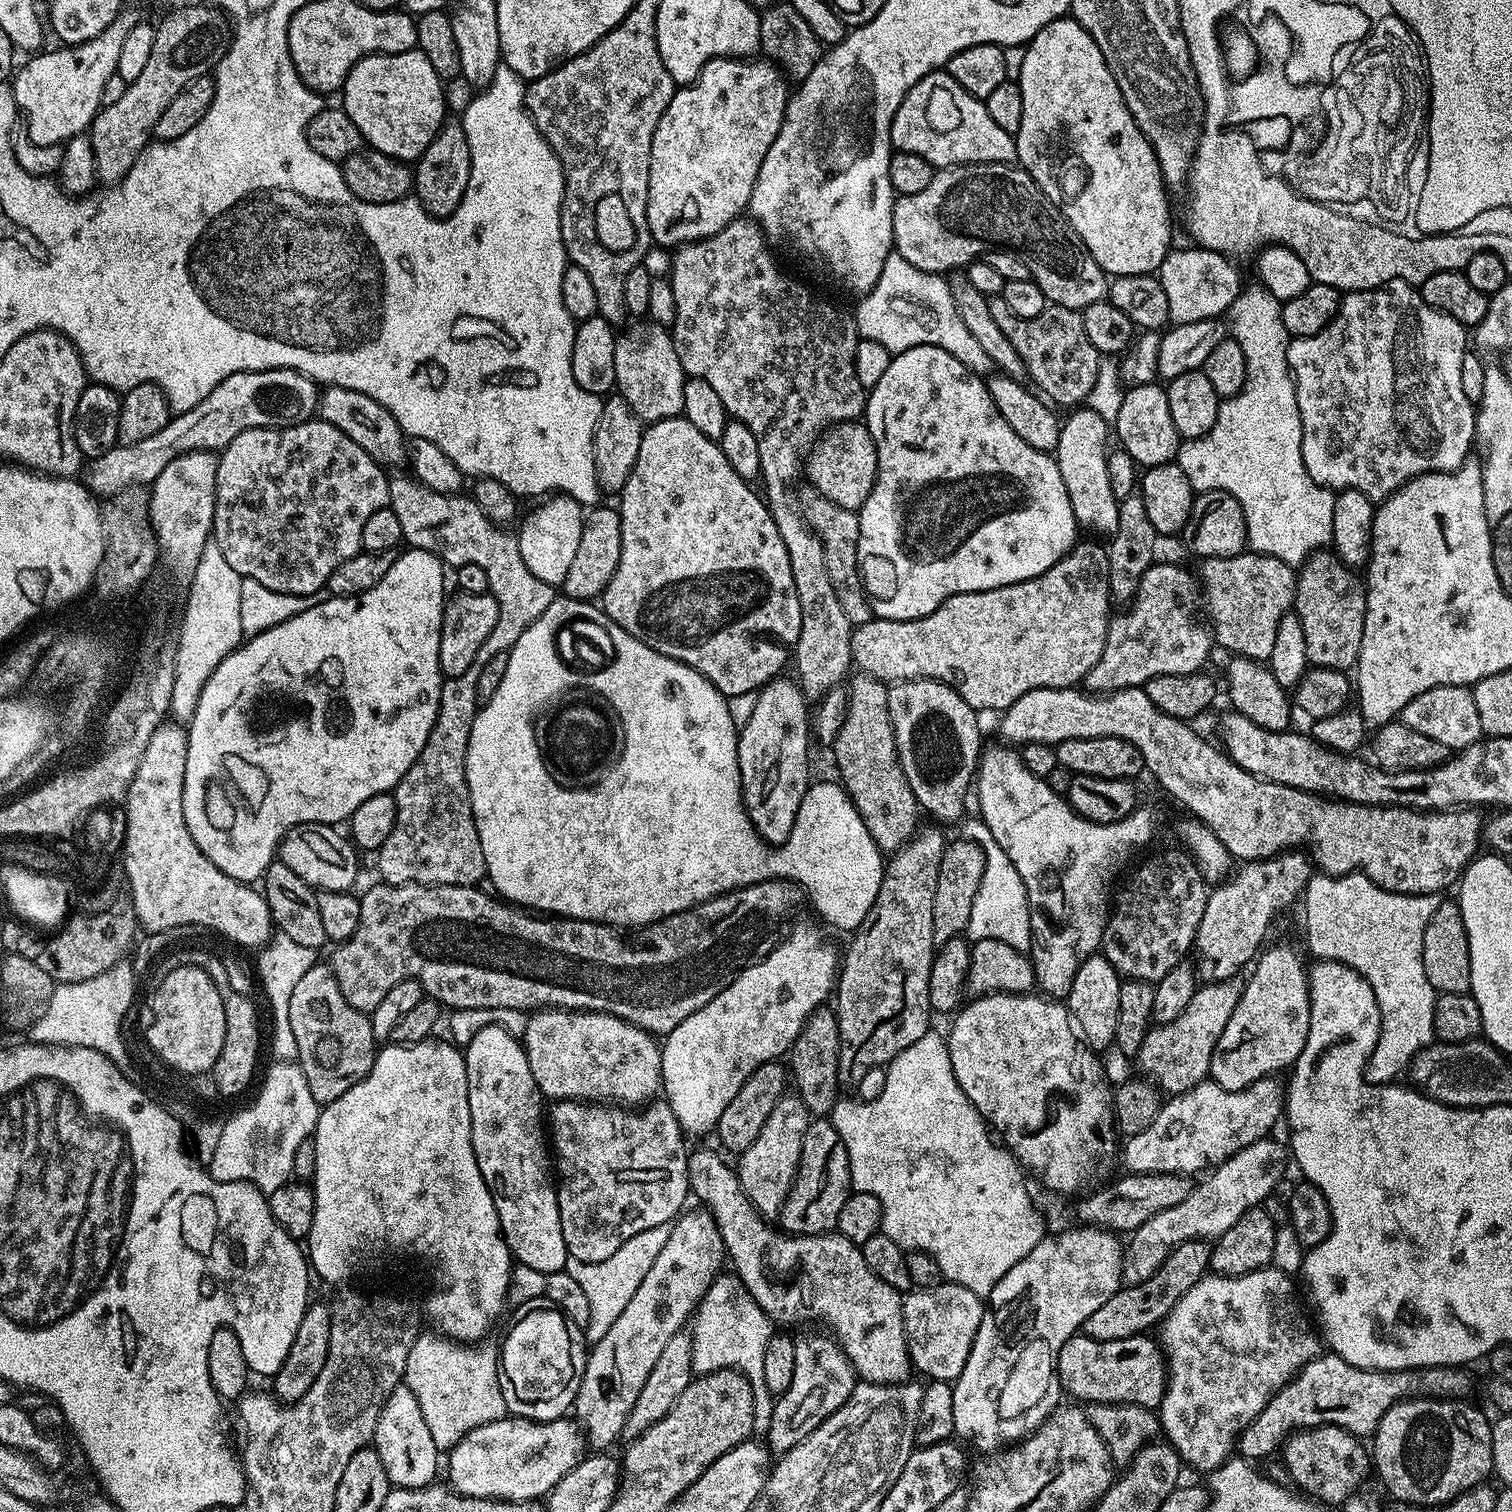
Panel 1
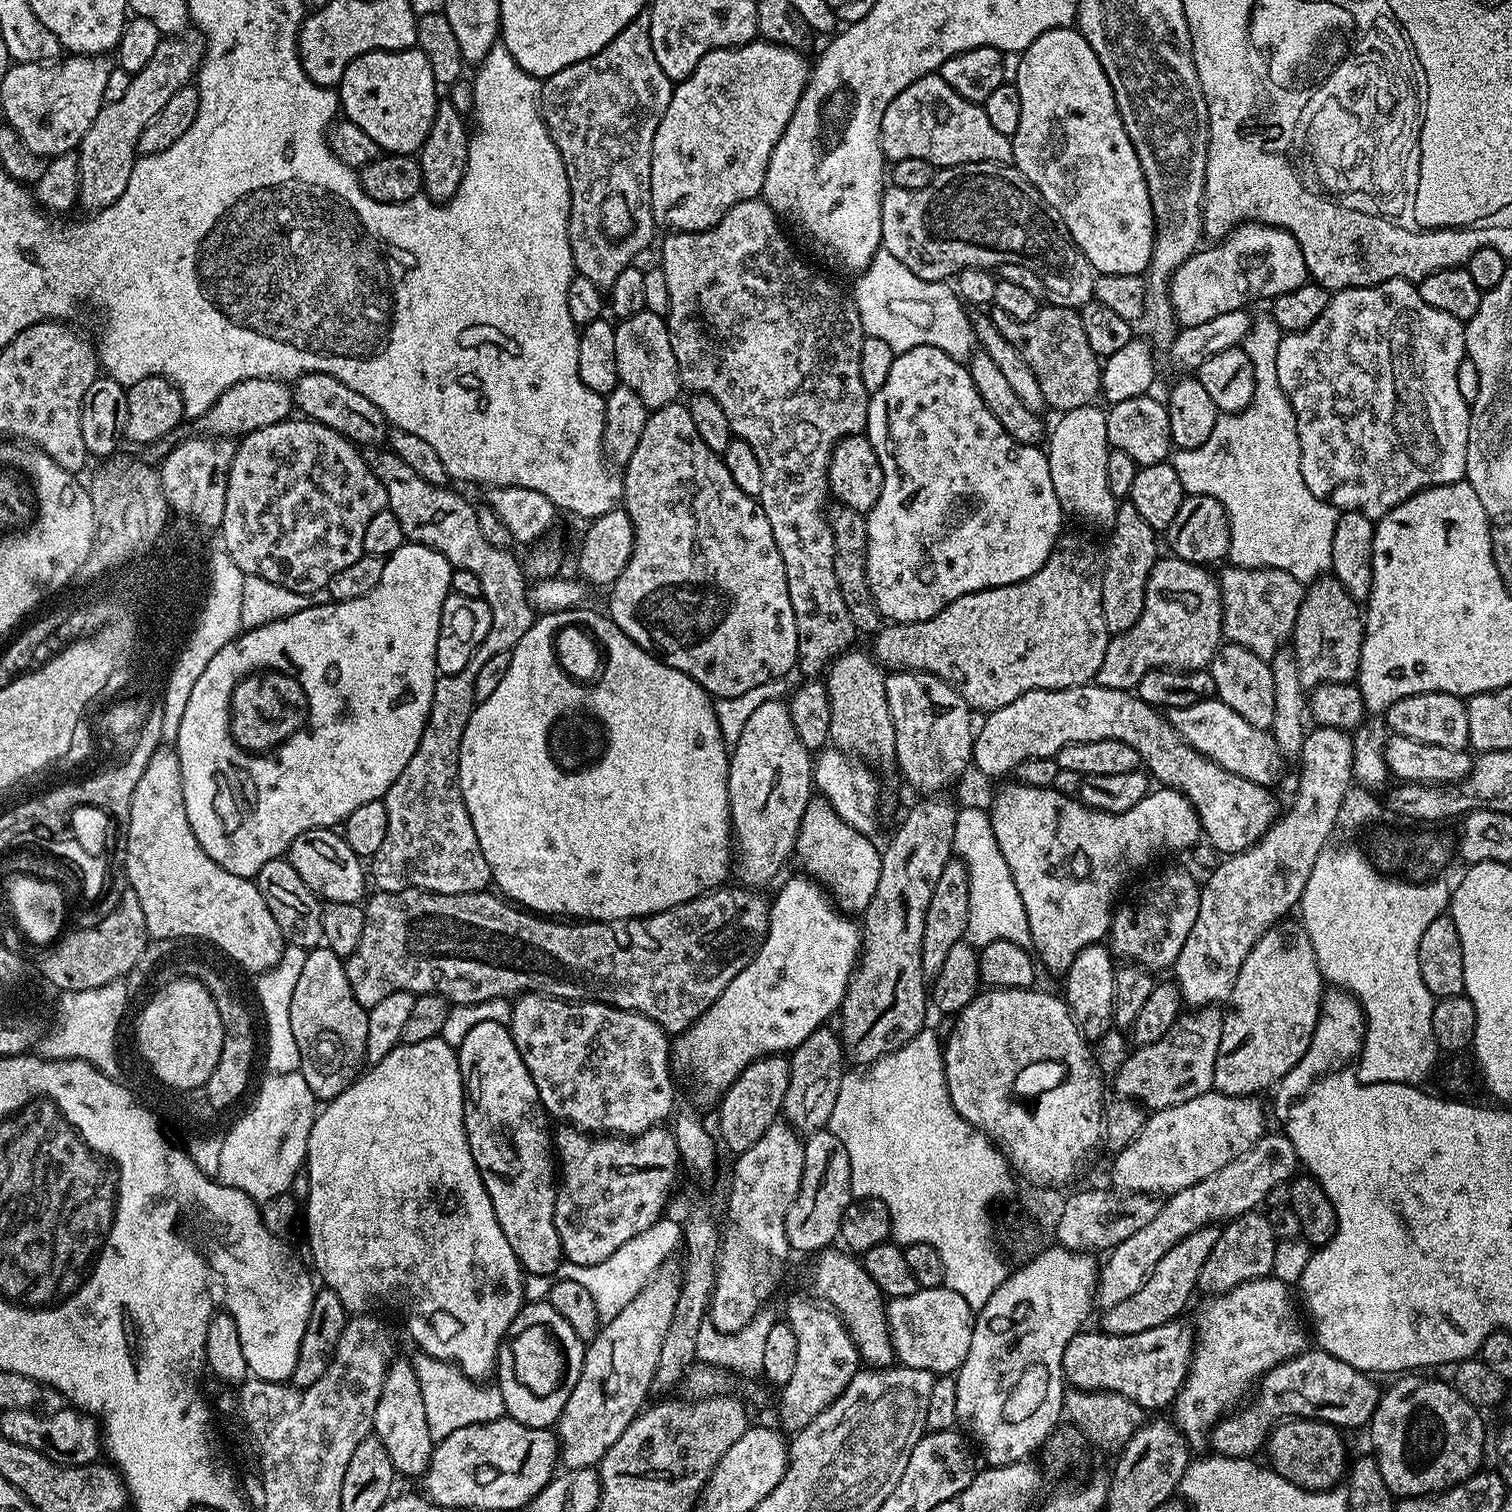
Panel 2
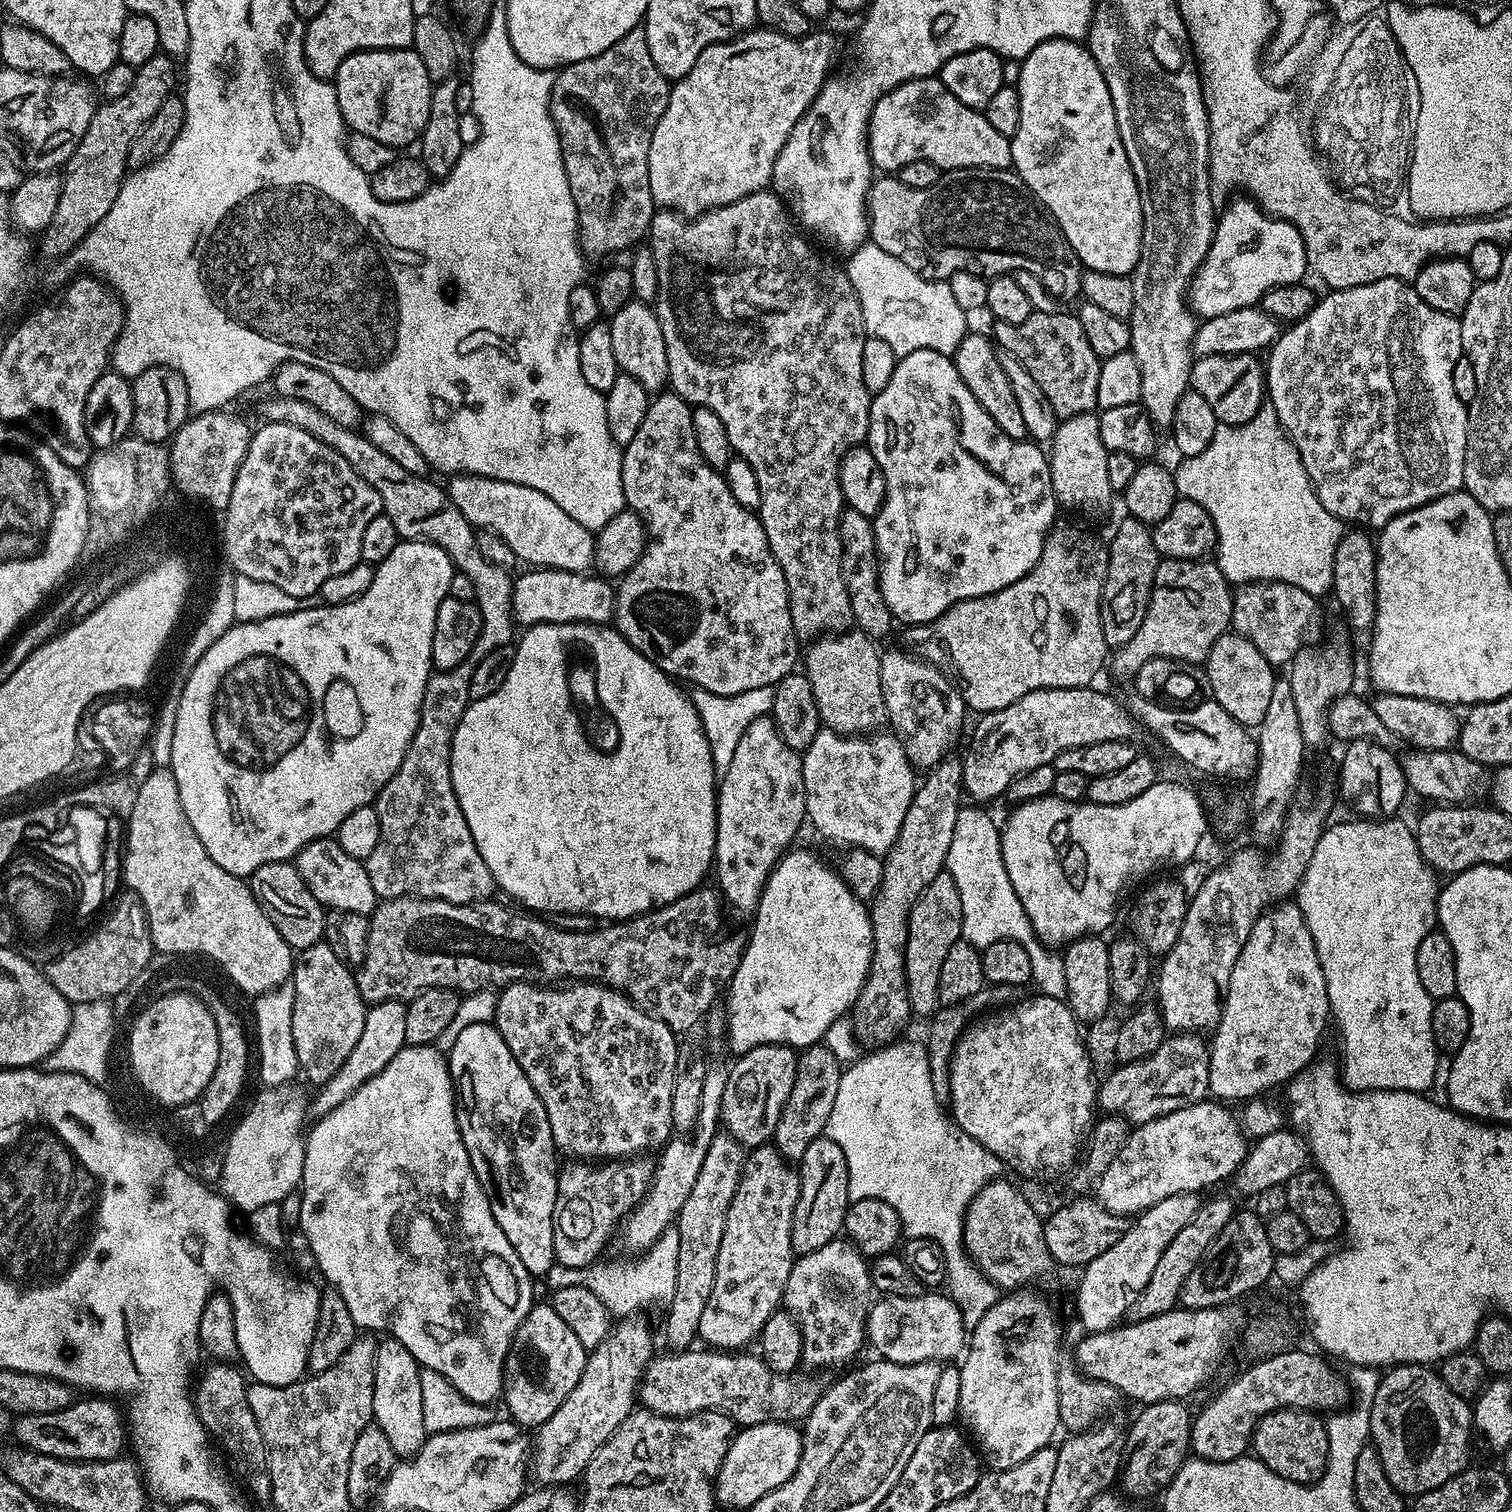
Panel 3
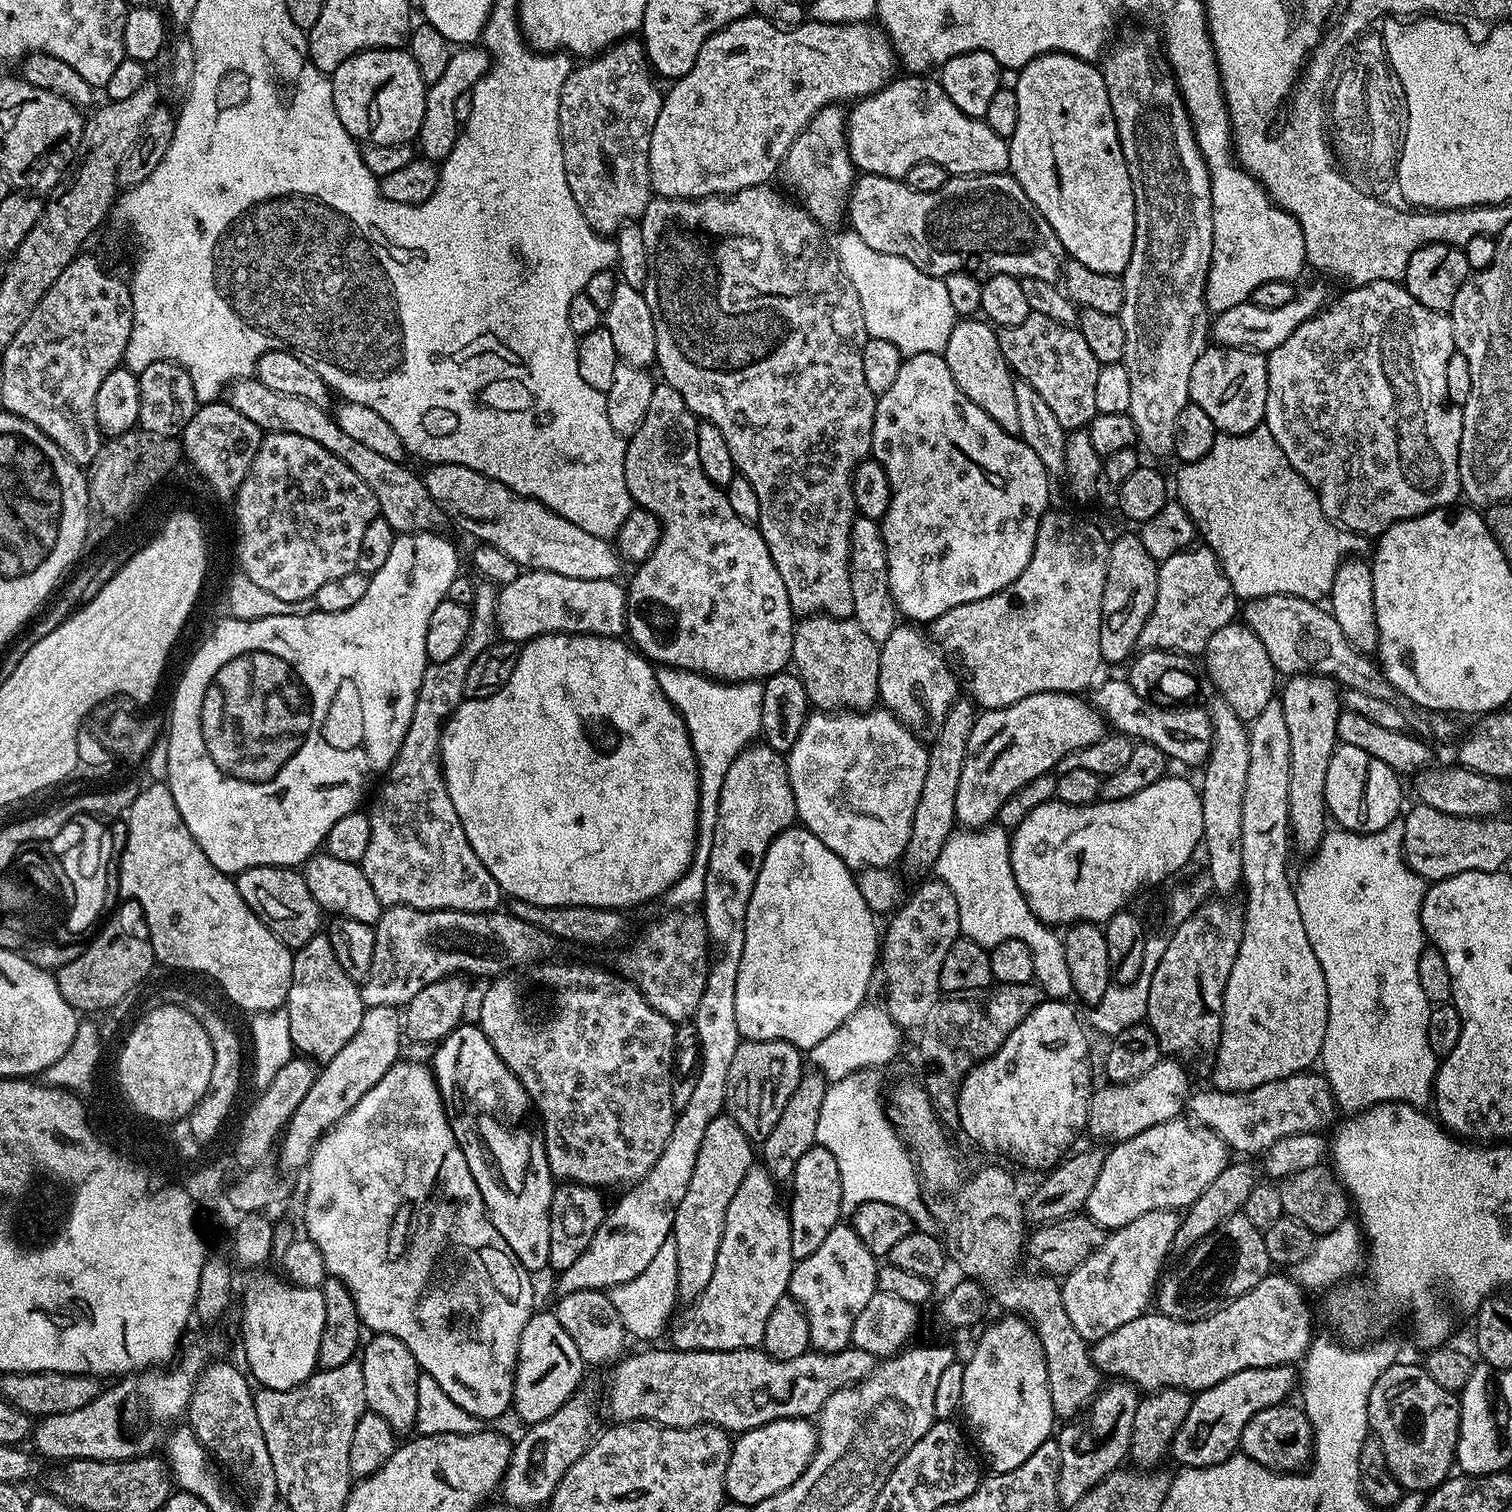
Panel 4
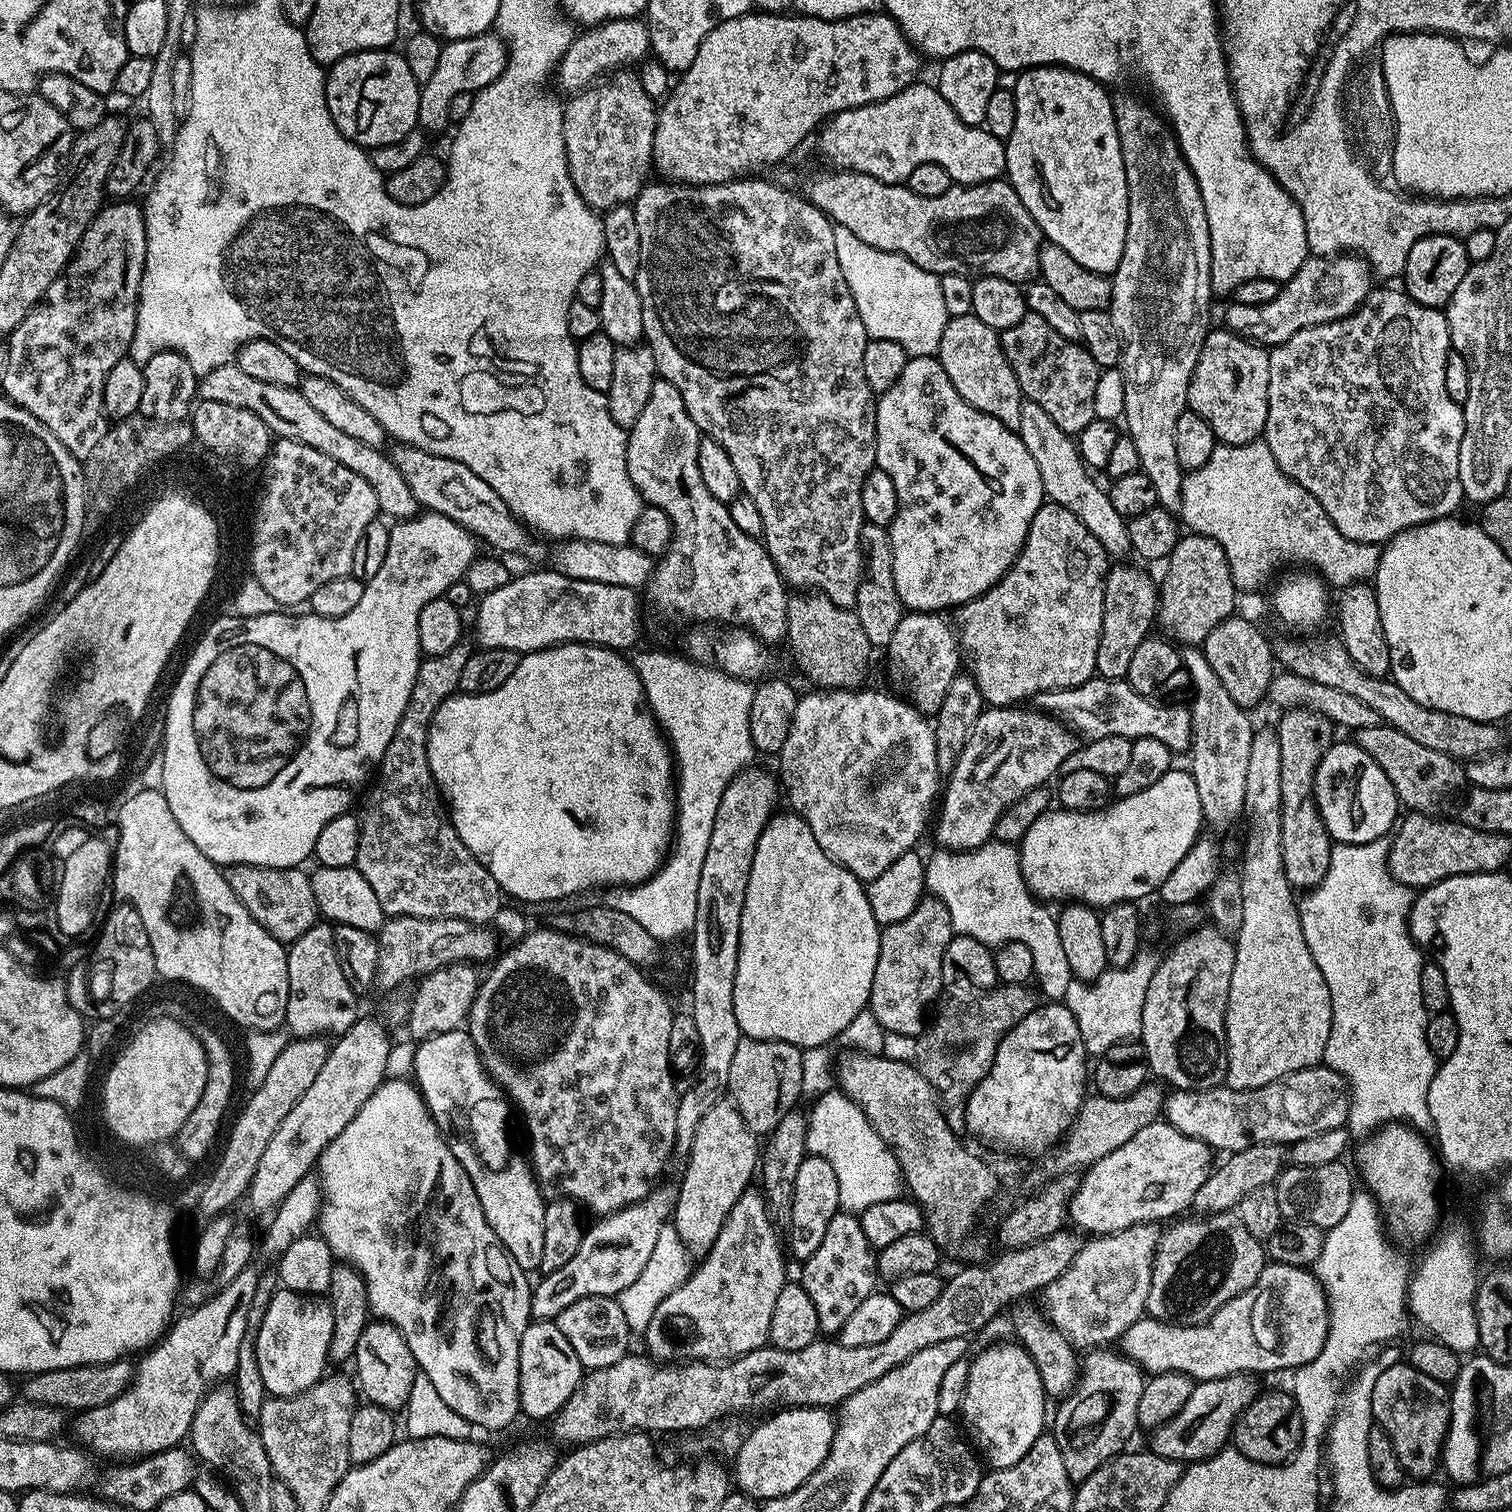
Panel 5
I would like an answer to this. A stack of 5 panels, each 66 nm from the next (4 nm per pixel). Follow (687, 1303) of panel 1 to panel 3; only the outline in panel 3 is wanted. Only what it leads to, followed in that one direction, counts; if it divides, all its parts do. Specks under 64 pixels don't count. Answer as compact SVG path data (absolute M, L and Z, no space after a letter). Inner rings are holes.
M637 1314L635 1316L630 1316L624 1319L621 1319L619 1323L613 1327L612 1332L610 1333L601 1344L591 1349L587 1353L586 1359L584 1361L584 1368L582 1374L578 1378L578 1386L574 1386L570 1390L570 1394L564 1396L564 1401L558 1406L558 1410L554 1410L554 1414L550 1414L548 1420L543 1421L540 1427L535 1429L534 1432L534 1451L530 1456L530 1472L534 1477L536 1475L535 1483L540 1486L568 1486L573 1482L571 1480L579 1481L584 1474L584 1467L590 1462L590 1458L594 1458L594 1454L598 1451L599 1448L606 1443L610 1438L610 1434L614 1434L614 1430L618 1430L618 1426L622 1426L622 1422L627 1416L634 1411L634 1405L638 1400L638 1389L640 1387L640 1377L643 1376L645 1368L648 1367L648 1364L652 1361L654 1355L654 1349L652 1349L652 1328L650 1325L644 1321L645 1317L643 1315Z

